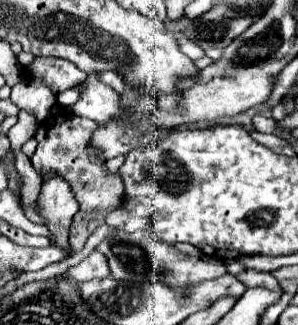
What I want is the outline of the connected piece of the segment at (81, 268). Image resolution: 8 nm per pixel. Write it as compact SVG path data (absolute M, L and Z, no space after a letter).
M93 250L83 262L79 262L77 266L73 266L65 272L65 276L75 282L85 282L85 280L93 280L93 278L107 278L109 274L111 272L109 272L107 258L99 250Z

